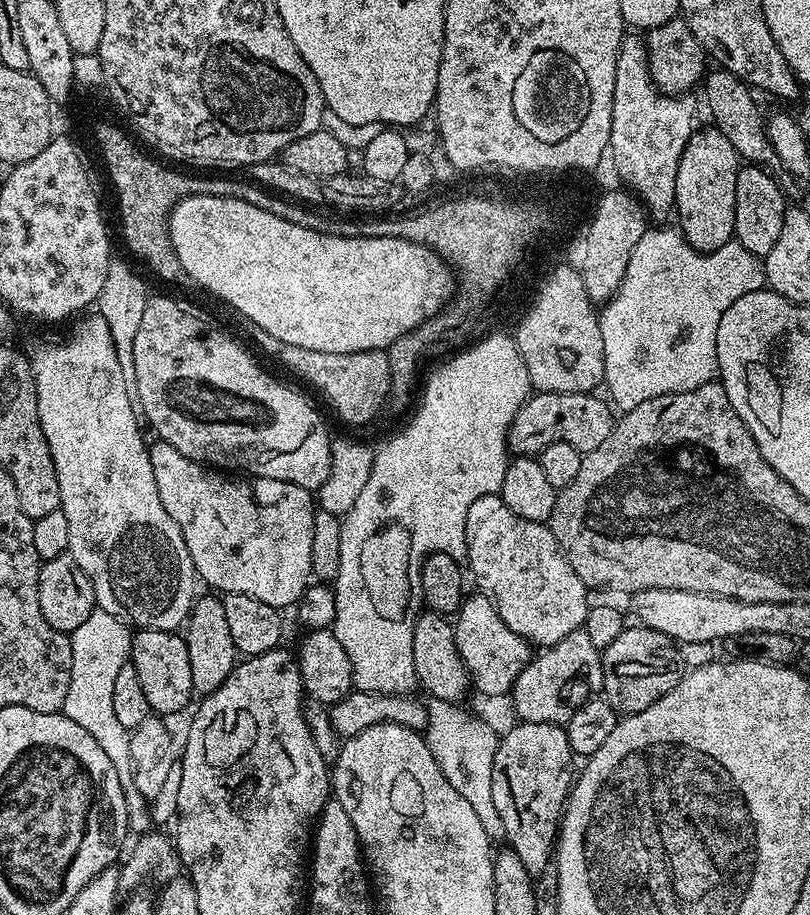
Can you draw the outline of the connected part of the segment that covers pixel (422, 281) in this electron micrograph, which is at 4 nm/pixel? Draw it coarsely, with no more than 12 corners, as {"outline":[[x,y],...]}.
{"outline":[[229,196],[168,229],[185,277],[326,354],[387,350],[458,280],[402,238]]}

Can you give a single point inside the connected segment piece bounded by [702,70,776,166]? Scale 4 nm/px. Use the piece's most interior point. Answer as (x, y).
(735, 114)

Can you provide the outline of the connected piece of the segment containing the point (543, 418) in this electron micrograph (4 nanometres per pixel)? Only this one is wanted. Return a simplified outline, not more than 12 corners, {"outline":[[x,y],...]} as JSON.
{"outline":[[536,392],[514,414],[513,457],[610,438],[614,408],[592,392]]}

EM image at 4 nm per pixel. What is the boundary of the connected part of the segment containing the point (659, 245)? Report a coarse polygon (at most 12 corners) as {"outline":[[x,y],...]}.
{"outline":[[638,238],[599,313],[621,413],[717,375],[722,314],[765,287],[735,238]]}

